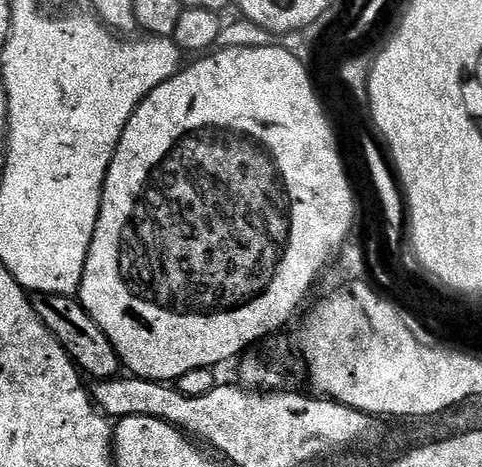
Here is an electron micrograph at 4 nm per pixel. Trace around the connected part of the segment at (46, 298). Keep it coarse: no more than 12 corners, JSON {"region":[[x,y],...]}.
{"region":[[44,293],[40,321],[91,380],[113,379],[120,360],[77,298]]}

